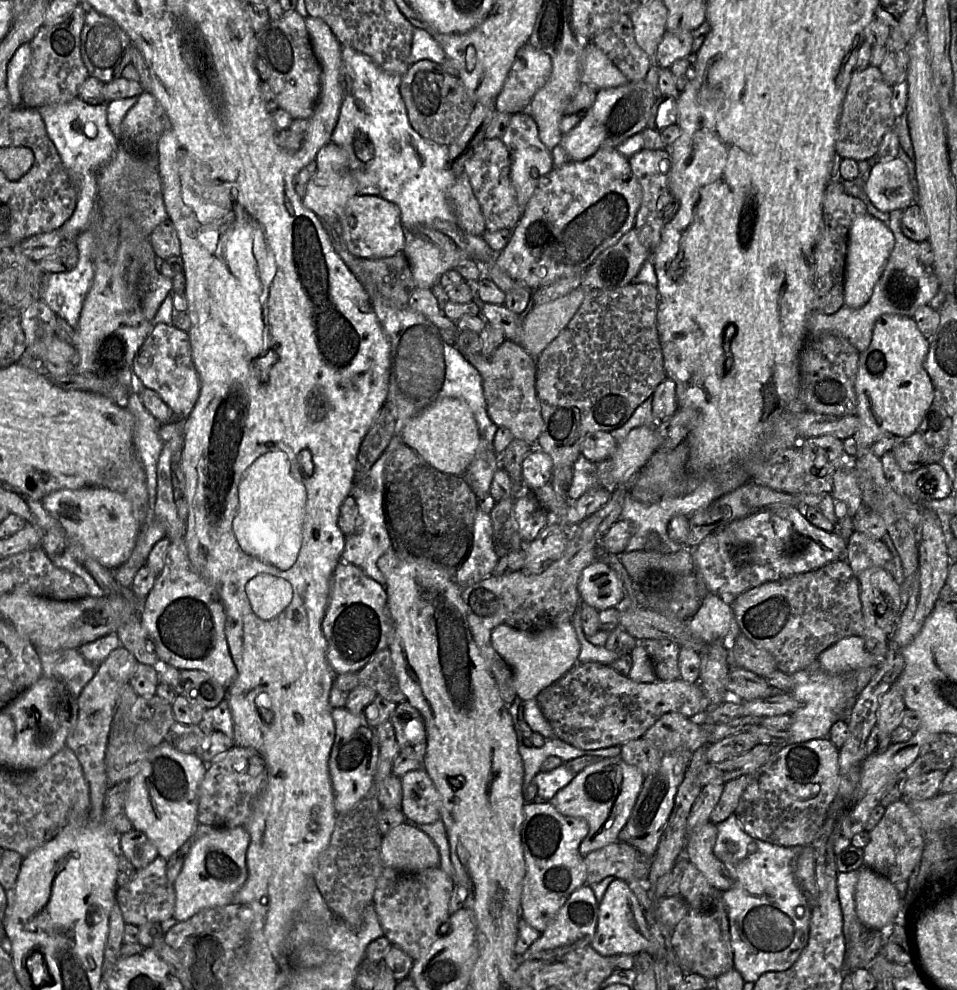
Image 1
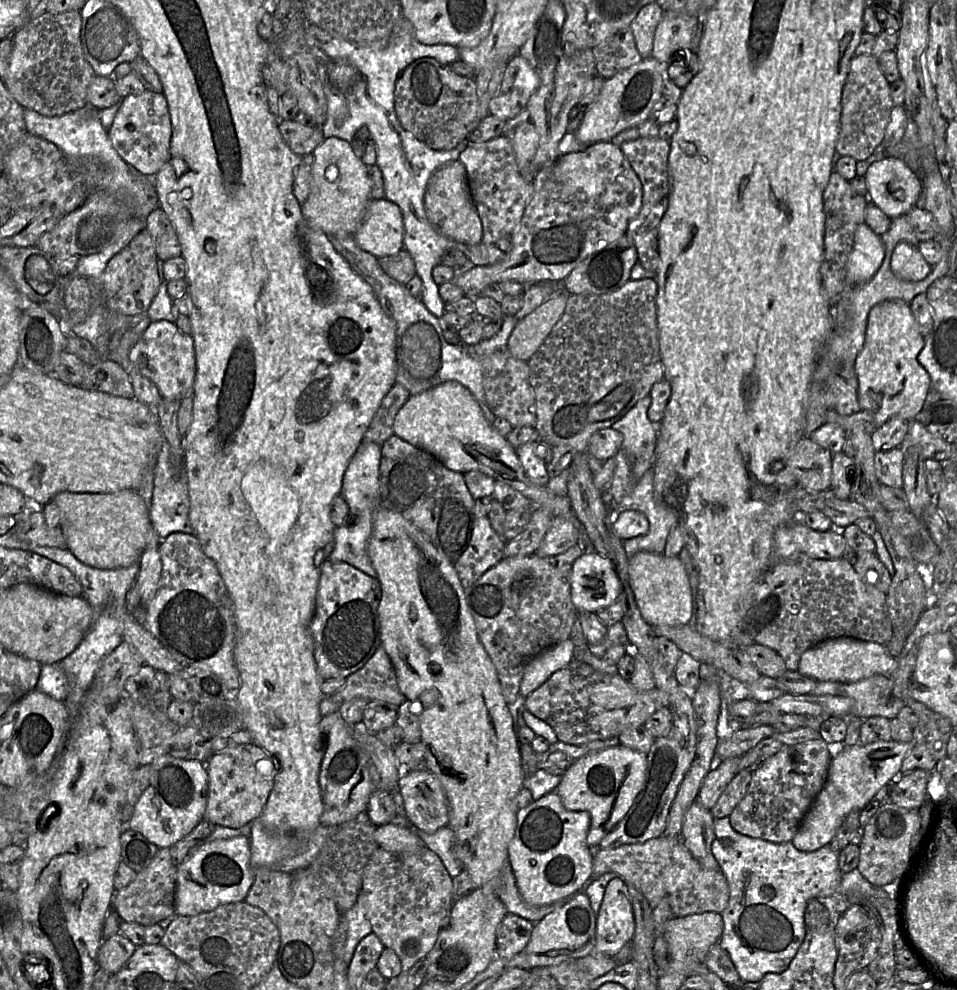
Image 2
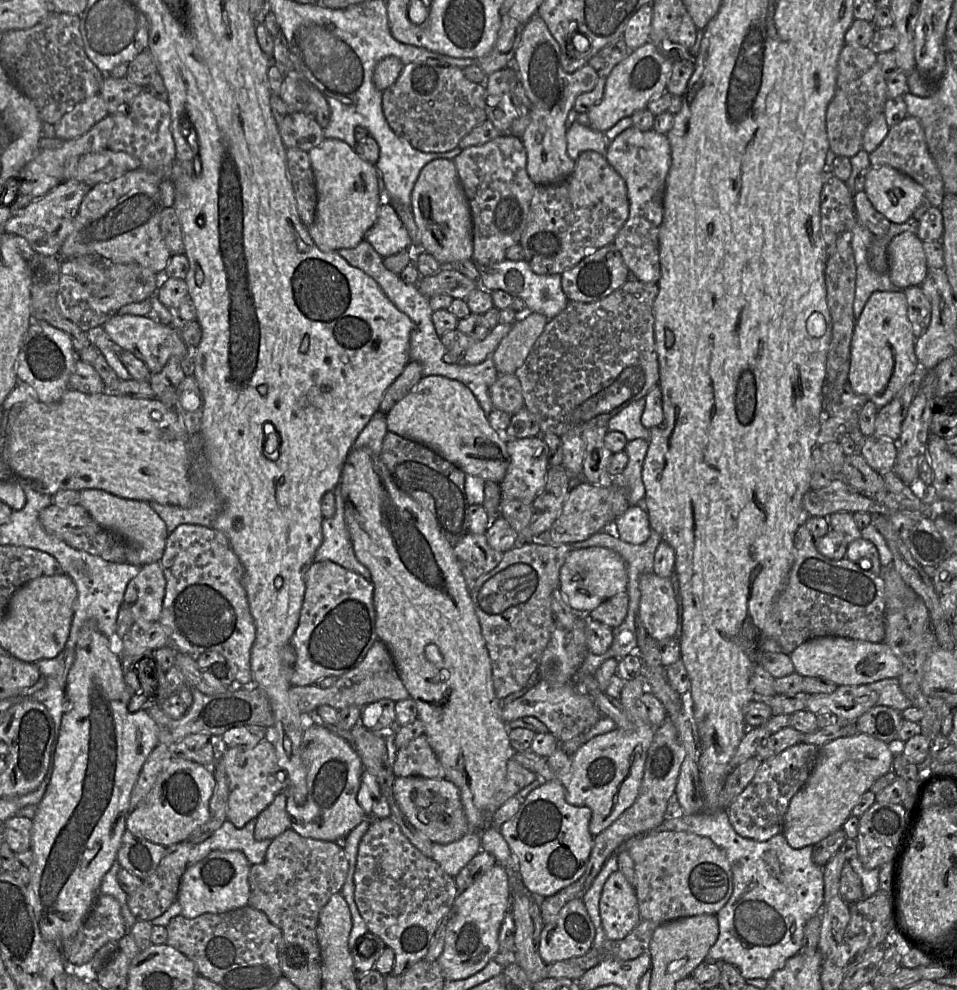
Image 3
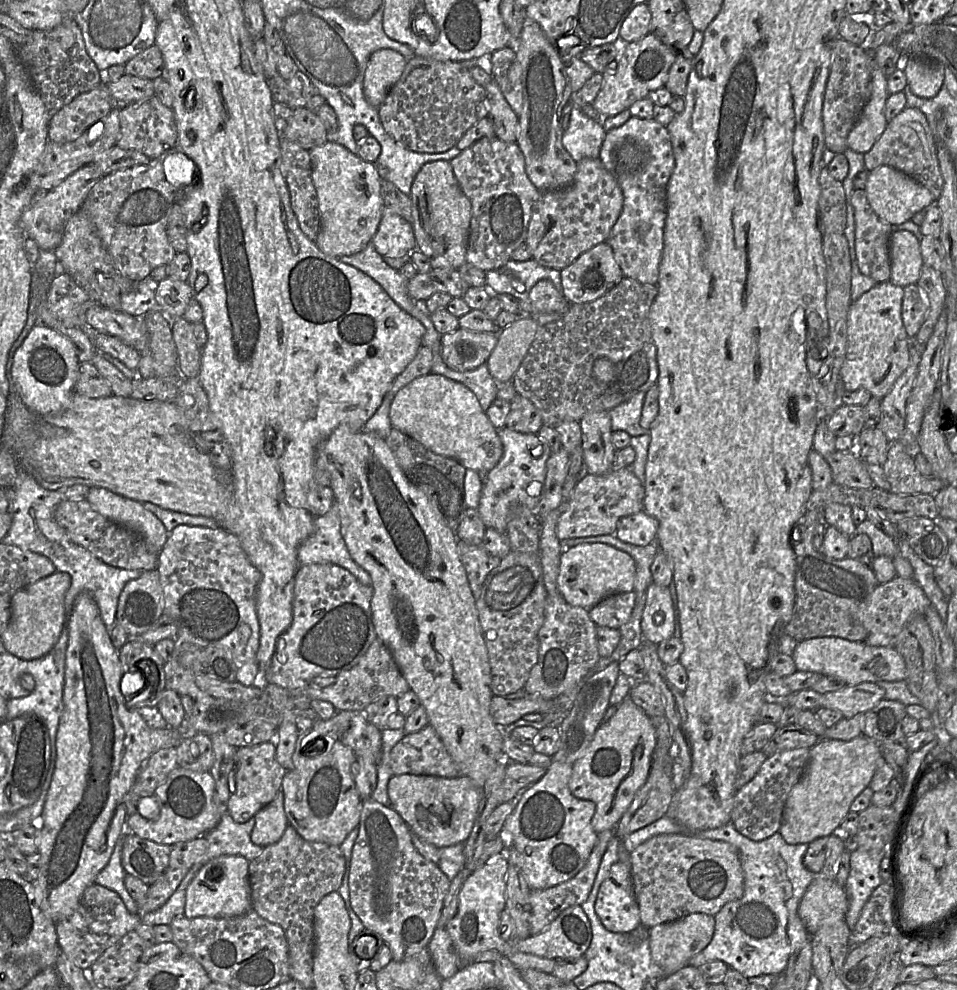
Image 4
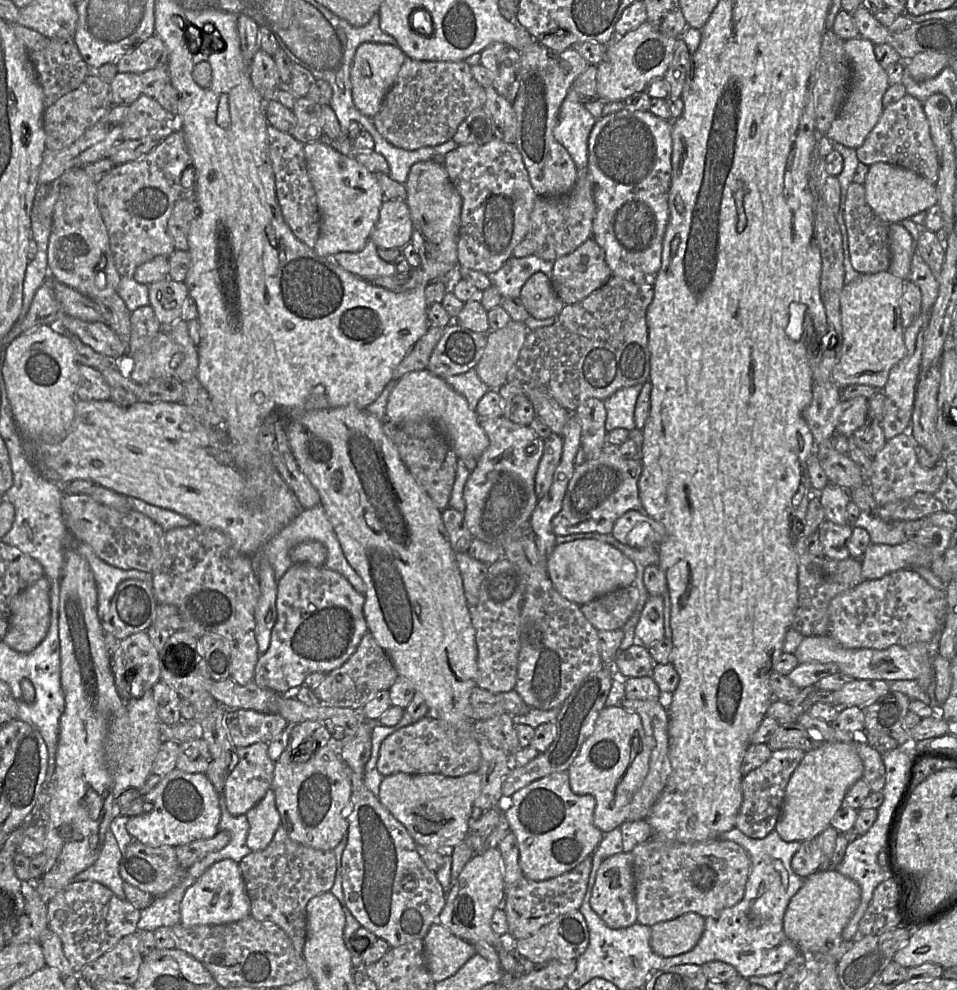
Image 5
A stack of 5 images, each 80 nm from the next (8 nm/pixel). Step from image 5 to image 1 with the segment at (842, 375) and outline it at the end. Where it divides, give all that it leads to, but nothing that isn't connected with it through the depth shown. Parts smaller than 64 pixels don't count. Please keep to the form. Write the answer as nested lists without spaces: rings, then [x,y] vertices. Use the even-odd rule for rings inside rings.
[[[885,314],[876,321],[870,345],[859,355],[855,382],[856,415],[860,426],[853,438],[857,441],[858,451],[871,449],[872,445],[884,434],[909,437],[918,431],[925,413],[934,402],[933,384],[923,365],[928,349],[928,339],[923,336],[912,318],[898,314]]]

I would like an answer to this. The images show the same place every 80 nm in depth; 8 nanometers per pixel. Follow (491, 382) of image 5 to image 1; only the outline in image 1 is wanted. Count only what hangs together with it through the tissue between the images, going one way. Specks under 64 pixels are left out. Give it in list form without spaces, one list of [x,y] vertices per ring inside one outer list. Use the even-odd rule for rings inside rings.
[[[579,286],[555,300],[534,307],[523,317],[520,345],[533,357],[538,357],[573,318],[591,290]]]

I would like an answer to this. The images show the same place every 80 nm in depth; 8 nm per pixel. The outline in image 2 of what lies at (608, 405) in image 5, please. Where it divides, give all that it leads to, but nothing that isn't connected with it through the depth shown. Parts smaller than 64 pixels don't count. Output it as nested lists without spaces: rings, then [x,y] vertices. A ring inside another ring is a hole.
[[[647,395],[611,426],[623,435],[622,449],[632,457],[632,472],[636,481],[652,468],[655,457],[658,425],[648,419],[650,403],[651,398]]]

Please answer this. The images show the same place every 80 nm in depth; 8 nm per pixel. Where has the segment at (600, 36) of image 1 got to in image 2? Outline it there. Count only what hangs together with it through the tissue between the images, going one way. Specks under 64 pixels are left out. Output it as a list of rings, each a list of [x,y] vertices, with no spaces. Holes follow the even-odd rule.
[[[630,26],[617,31],[591,50],[597,75],[604,79],[609,79],[642,60]]]

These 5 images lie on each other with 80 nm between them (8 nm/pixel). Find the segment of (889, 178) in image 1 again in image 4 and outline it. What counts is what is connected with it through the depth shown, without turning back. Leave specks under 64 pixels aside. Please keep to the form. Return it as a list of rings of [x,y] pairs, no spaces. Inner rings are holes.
[[[881,165],[870,171],[865,191],[874,212],[892,225],[909,221],[919,211],[936,204],[932,193],[925,186],[909,175],[888,165]]]

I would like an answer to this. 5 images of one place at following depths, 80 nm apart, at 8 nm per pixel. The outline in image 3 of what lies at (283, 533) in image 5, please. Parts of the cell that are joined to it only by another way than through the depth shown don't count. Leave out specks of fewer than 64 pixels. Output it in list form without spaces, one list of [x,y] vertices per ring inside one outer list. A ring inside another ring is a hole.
[[[338,487],[333,490],[335,496],[336,510],[332,517],[324,518],[322,521],[322,543],[317,549],[314,562],[321,561],[331,561],[334,562],[352,572],[355,572],[361,575],[366,580],[372,581],[372,575],[369,570],[361,564],[357,559],[354,548],[351,542],[351,538],[346,527],[345,518],[344,518],[344,500],[341,494],[341,491]]]

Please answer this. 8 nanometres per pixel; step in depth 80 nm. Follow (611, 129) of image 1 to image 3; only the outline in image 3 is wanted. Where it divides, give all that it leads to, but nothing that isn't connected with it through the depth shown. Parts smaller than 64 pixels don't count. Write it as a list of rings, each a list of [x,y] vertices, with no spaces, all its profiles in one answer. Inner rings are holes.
[[[651,41],[631,50],[630,54],[607,76],[602,99],[587,111],[590,126],[605,133],[620,119],[648,108],[648,103],[652,99],[665,92],[672,64],[673,62],[662,55]]]

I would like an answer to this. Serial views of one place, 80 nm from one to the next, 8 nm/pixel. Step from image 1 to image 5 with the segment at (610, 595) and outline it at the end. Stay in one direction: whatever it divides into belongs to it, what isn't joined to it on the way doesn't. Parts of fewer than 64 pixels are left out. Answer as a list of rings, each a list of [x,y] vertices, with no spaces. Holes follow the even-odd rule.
[[[578,539],[557,544],[547,561],[548,576],[565,599],[583,605],[614,590],[633,585],[635,564],[621,551],[597,540]]]

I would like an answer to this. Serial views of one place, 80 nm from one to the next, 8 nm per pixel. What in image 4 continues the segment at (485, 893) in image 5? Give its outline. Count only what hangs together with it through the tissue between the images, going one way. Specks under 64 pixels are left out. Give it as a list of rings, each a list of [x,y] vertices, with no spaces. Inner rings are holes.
[[[504,853],[497,855],[483,867],[473,871],[463,881],[458,893],[457,911],[445,926],[454,950],[462,963],[474,962],[477,955],[482,952],[497,950],[519,969],[534,969],[552,974],[555,960],[523,953],[515,947],[515,941],[504,941],[498,935],[500,914],[505,909],[506,873],[507,860]]]

